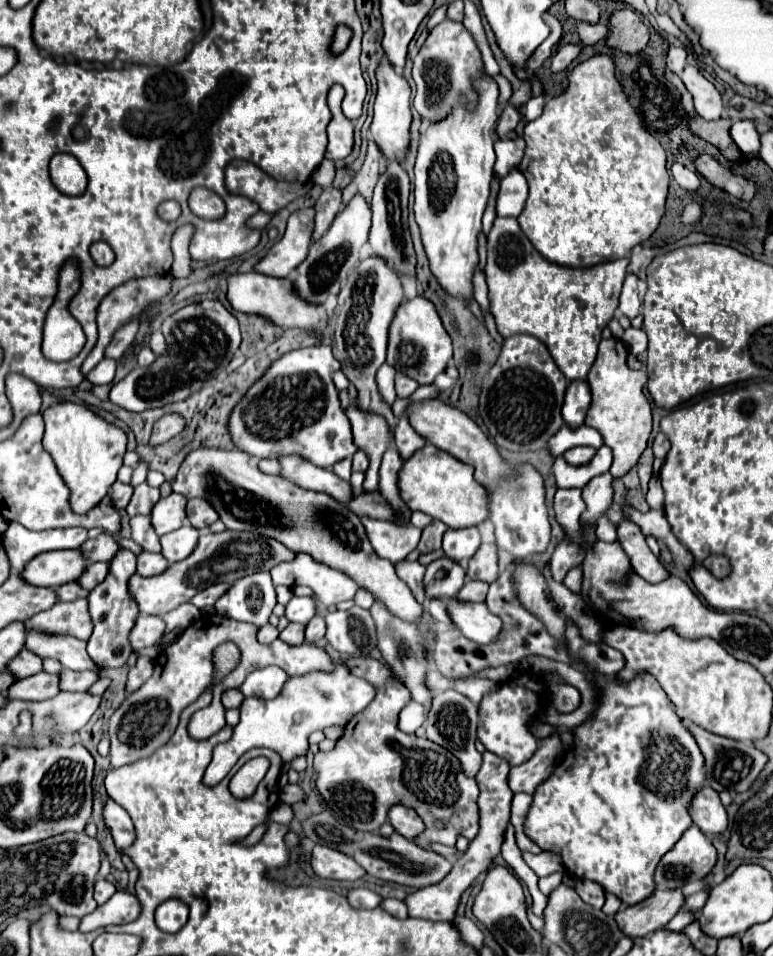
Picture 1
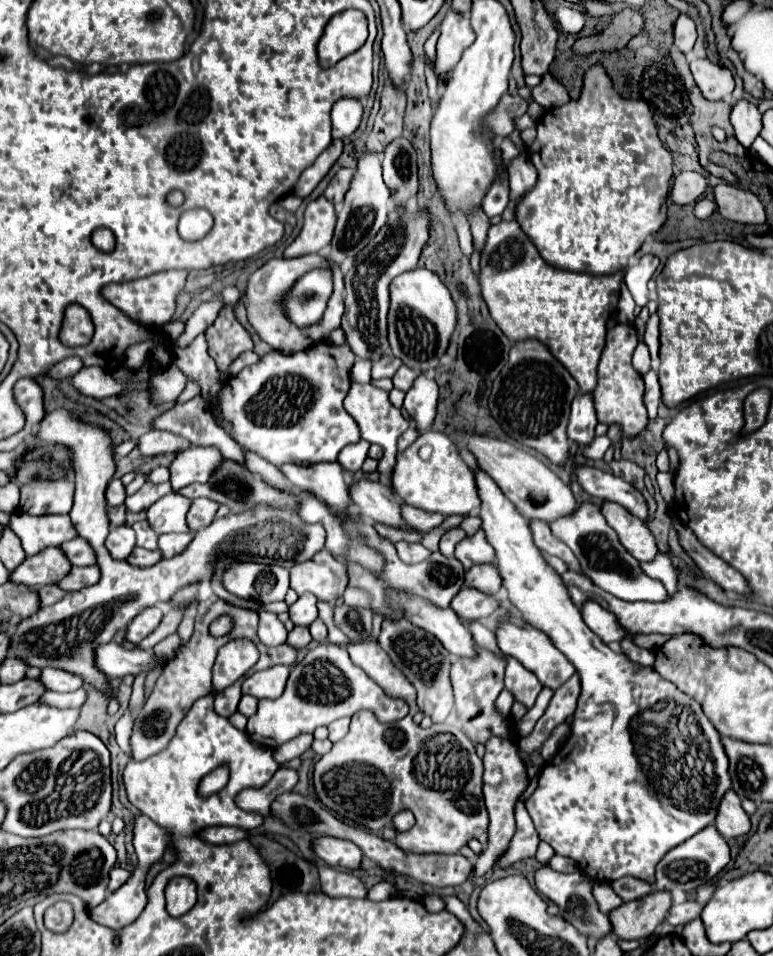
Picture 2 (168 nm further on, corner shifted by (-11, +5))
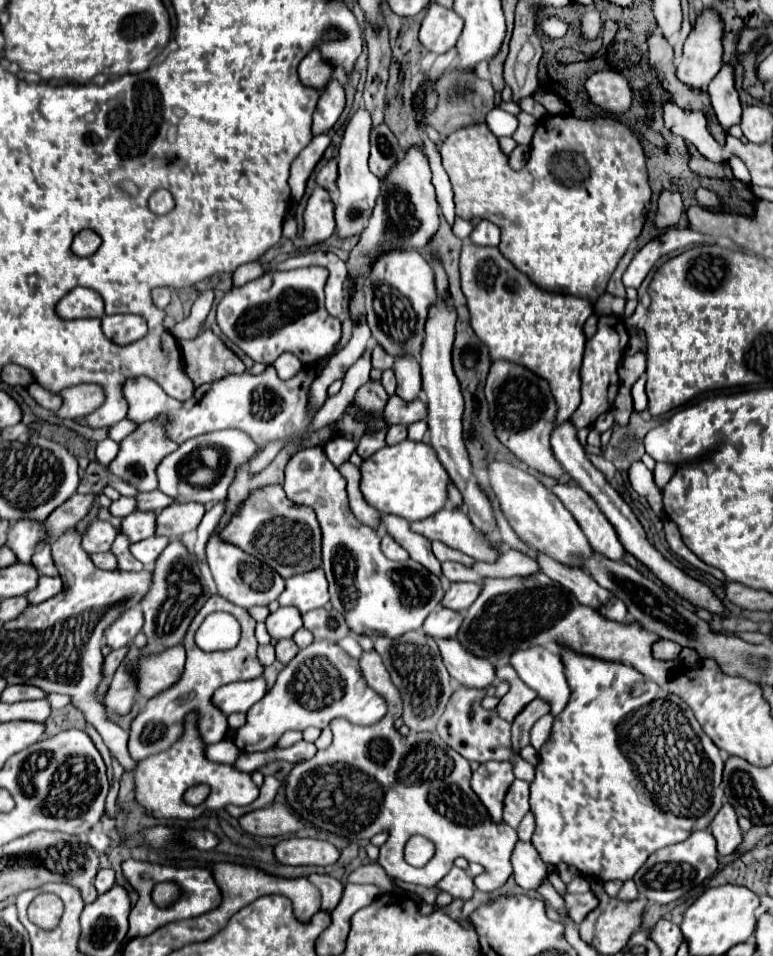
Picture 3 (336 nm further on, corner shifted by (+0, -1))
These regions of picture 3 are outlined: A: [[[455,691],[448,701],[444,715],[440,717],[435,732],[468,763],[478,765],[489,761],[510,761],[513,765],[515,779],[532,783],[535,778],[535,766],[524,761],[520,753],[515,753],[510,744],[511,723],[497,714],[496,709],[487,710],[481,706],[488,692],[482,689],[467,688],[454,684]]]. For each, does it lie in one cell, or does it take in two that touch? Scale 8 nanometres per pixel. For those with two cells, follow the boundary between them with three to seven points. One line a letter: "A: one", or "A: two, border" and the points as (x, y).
A: one

